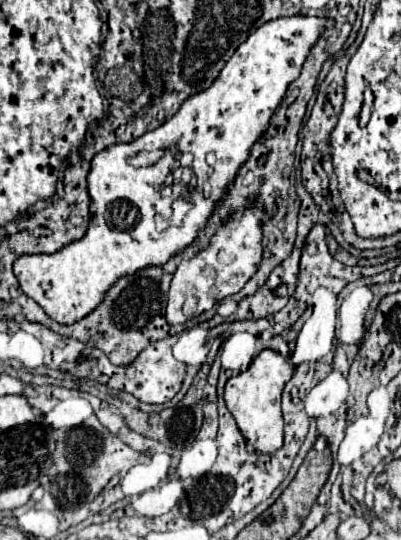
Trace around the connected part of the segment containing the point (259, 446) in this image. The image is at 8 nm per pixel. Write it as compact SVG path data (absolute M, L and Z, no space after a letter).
M262 350L252 360L246 372L240 372L238 376L232 376L226 382L226 388L224 388L226 408L234 416L236 426L242 432L242 436L260 454L274 454L276 450L282 448L284 422L282 422L282 412L280 412L280 394L282 394L284 384L292 378L292 374L294 374L294 366L286 358L282 358L274 350Z

